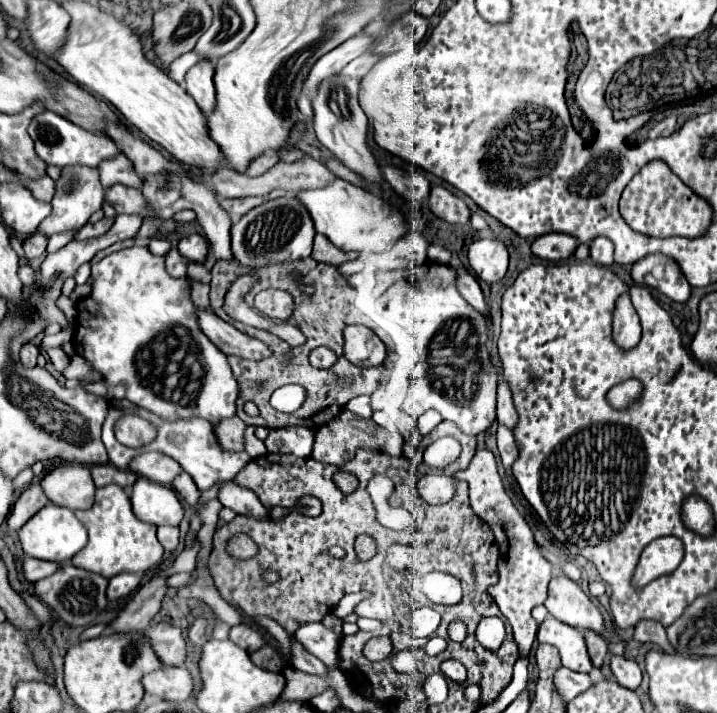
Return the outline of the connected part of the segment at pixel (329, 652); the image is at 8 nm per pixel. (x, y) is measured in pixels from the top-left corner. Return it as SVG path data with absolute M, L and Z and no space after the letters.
M321 622L301 624L295 632L295 638L305 646L307 652L323 660L327 666L337 666L337 648L339 648L339 634L323 628Z

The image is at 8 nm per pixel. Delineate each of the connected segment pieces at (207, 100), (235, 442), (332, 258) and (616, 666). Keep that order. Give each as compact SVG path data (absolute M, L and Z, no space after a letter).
M199 60L185 76L187 94L199 104L199 110L209 116L215 110L215 86L213 86L213 64Z
M233 416L231 420L221 420L215 426L215 436L217 436L219 446L227 452L241 452L243 450L243 428L245 424L237 416Z
M317 234L315 236L315 244L313 244L313 258L317 262L339 266L341 262L355 260L357 252L343 252L341 248L335 248L335 244L331 244L331 240L327 240L327 236L319 236Z
M611 656L611 670L617 682L629 690L637 690L643 680L641 668L633 660L627 660L623 656Z

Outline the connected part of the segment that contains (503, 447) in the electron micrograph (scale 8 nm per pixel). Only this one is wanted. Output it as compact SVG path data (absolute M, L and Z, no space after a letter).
M499 426L499 430L497 430L497 446L499 446L499 454L501 454L501 462L503 462L505 470L511 472L511 466L517 460L517 444L515 444L515 438L513 438L511 430Z

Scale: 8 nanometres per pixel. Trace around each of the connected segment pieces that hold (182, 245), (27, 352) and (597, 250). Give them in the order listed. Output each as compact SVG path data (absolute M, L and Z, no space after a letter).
M191 234L179 242L179 254L193 262L203 262L207 256L207 240L199 234Z
M33 342L25 344L21 348L21 362L23 362L23 366L35 366L37 364L37 354L39 354L39 348Z
M599 236L589 244L589 258L597 264L603 266L611 266L613 264L613 244L611 240Z

